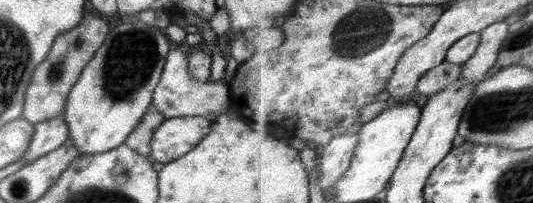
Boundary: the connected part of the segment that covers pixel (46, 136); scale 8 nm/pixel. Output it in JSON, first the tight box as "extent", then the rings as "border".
{"extent":[21,115,70,164],"border":[[[61,115],[33,126],[34,135],[32,135],[30,145],[21,158],[26,164],[60,148],[68,140],[70,130],[68,130],[63,117]]]}

